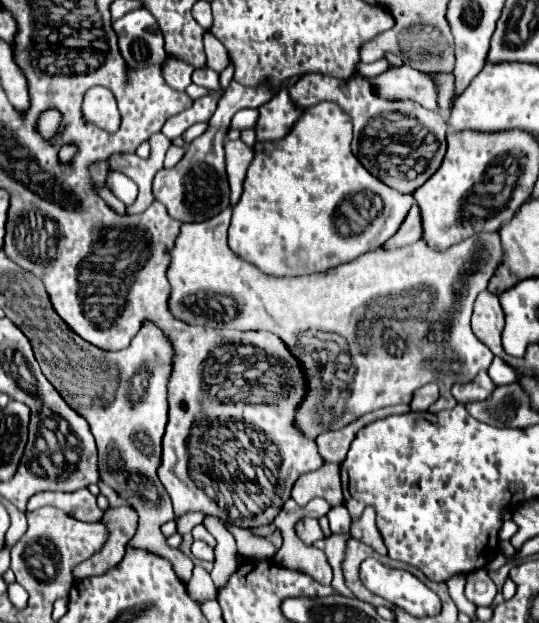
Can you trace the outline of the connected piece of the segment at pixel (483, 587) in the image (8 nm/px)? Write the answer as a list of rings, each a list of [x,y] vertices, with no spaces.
[[[477,570],[477,572],[471,572],[467,576],[465,596],[475,606],[491,606],[495,594],[497,594],[495,584],[491,580],[487,580],[487,572],[485,570]]]

